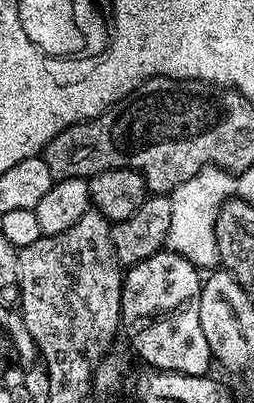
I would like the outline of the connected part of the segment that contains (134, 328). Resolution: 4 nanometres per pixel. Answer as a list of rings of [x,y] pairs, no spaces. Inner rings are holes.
[[[166,248],[124,273],[119,313],[121,330],[131,337],[132,348],[148,362],[148,367],[198,378],[210,371],[207,369],[213,366],[213,359],[209,340],[201,332],[199,315],[202,287],[203,278],[195,265]]]

